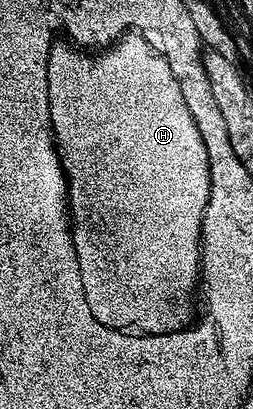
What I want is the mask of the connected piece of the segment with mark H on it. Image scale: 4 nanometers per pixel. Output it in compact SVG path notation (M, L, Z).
M130 31L130 32L127 32L127 33L126 33L126 34L125 34L125 35L123 35L123 36L121 36L121 37L119 37L119 38L118 38L118 40L117 40L117 41L115 41L115 42L114 42L114 44L112 44L112 45L108 45L108 46L105 46L105 48L103 48L103 49L102 49L102 50L101 50L101 51L98 51L98 52L95 52L95 53L93 53L93 52L90 52L90 51L83 51L83 50L82 50L82 49L81 49L81 48L78 48L78 47L75 47L75 46L74 46L74 45L73 45L73 44L70 44L70 43L65 43L65 44L66 44L66 45L54 45L54 46L52 46L52 47L51 47L51 49L50 49L50 54L48 54L48 55L47 55L47 57L44 57L44 101L45 101L45 104L46 104L46 105L47 105L47 106L48 106L48 108L49 108L49 111L50 111L50 128L51 128L51 130L52 130L52 140L53 140L53 142L54 142L54 144L55 144L55 146L56 146L56 152L57 152L57 154L58 154L58 159L59 159L59 162L60 162L60 164L61 164L61 167L62 167L62 171L63 171L63 173L65 173L65 174L66 174L66 196L67 196L67 198L68 198L68 212L69 212L69 214L70 214L70 224L71 224L71 226L70 226L70 234L71 234L71 235L72 235L72 243L73 243L73 244L74 244L74 250L75 250L75 251L76 251L76 259L77 259L77 260L78 260L78 272L77 272L77 274L76 274L76 277L77 277L77 280L78 280L78 281L79 281L79 282L80 282L80 297L81 297L81 300L82 300L82 301L83 301L83 302L84 302L84 308L85 308L85 310L86 310L86 312L87 312L87 313L89 313L89 314L90 314L90 316L92 316L92 317L94 317L94 318L96 318L96 320L97 320L97 321L98 321L98 322L99 322L99 323L101 323L101 325L102 325L102 328L103 328L103 330L106 330L106 331L110 331L110 329L122 329L122 330L118 330L118 331L133 331L133 332L134 332L134 333L135 333L135 334L138 334L138 335L169 335L169 334L172 334L172 333L176 333L176 332L179 332L179 331L181 331L181 330L183 330L183 329L185 329L185 328L187 328L187 326L189 326L189 325L190 325L190 324L191 324L191 321L192 321L192 318L190 318L190 316L192 316L192 315L193 315L193 313L194 313L194 297L195 297L195 301L196 301L196 294L197 294L197 293L198 293L198 292L199 292L199 289L200 289L200 270L201 270L201 267L202 267L202 216L203 216L203 215L204 215L204 207L205 207L205 206L206 206L206 204L207 204L207 203L208 203L208 195L209 195L209 194L210 194L210 164L209 164L209 163L208 163L208 151L207 151L207 150L206 150L206 148L205 148L205 147L204 147L204 139L203 139L203 138L202 138L202 136L201 136L201 135L200 135L200 131L199 131L199 130L198 130L198 128L197 128L197 127L196 127L196 123L195 123L195 122L194 122L194 120L193 120L193 119L192 119L192 111L188 111L188 103L184 103L184 95L183 95L183 94L182 94L182 88L181 88L181 87L180 87L180 83L179 83L179 82L178 82L178 80L177 80L177 79L176 79L176 75L172 75L172 67L171 67L171 66L170 66L170 64L169 64L169 63L167 63L167 61L166 61L166 60L165 60L165 59L163 59L163 58L162 58L162 55L161 55L161 54L160 54L160 53L157 53L157 51L155 51L155 50L154 50L154 48L153 48L153 47L152 47L152 46L151 46L151 45L150 45L150 44L149 44L149 43L148 43L148 42L146 42L146 39L145 39L145 37L143 37L143 36L141 36L141 35L139 35L139 34L138 34L138 33L137 33L137 32L134 32L134 31Z

